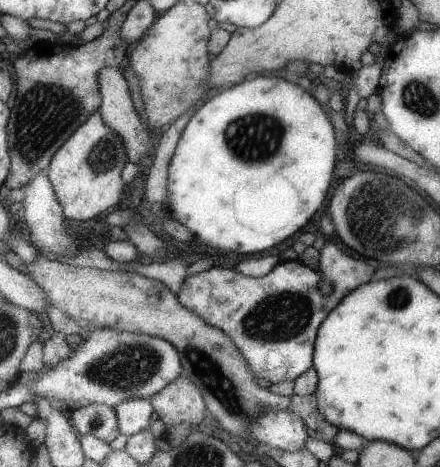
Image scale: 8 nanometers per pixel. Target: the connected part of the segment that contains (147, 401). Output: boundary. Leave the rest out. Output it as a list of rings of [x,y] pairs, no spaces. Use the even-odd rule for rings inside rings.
[[[134,398],[134,400],[126,400],[122,405],[116,407],[120,417],[120,428],[122,434],[132,437],[136,433],[149,428],[150,416],[154,412],[151,398]]]

